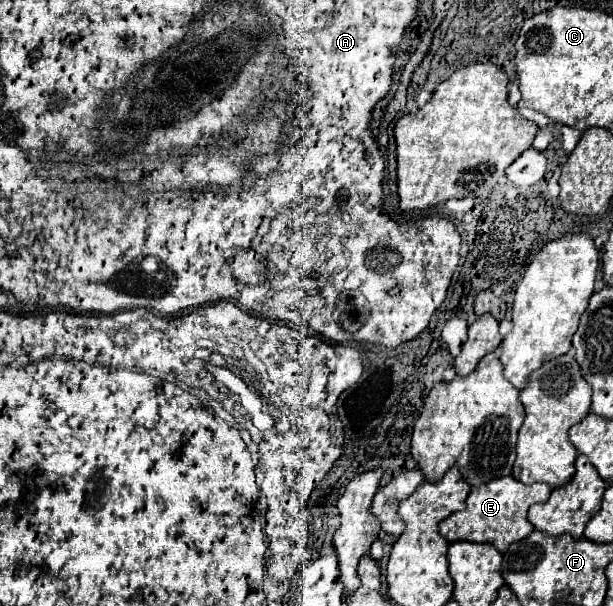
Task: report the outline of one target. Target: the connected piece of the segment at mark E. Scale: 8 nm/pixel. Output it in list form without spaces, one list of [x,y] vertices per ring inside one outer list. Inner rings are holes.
[[[511,476],[493,480],[489,484],[471,488],[467,498],[467,508],[461,512],[451,514],[439,524],[439,534],[447,542],[477,542],[477,544],[491,544],[499,552],[505,552],[511,542],[523,540],[533,532],[531,522],[527,520],[527,510],[533,504],[539,504],[543,500],[549,500],[551,486],[549,484],[521,484]]]

